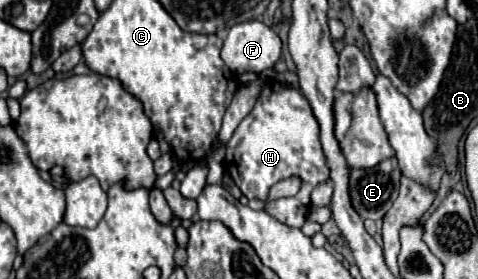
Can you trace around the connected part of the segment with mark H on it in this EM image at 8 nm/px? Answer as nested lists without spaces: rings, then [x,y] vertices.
[[[277,80],[267,82],[257,98],[255,108],[241,120],[233,138],[229,140],[223,164],[243,196],[249,200],[265,200],[273,184],[291,176],[299,176],[303,182],[301,190],[291,198],[267,202],[267,212],[287,226],[301,228],[307,218],[307,210],[311,204],[309,196],[313,188],[329,180],[329,168],[319,140],[319,122],[315,120],[311,106],[301,90]]]

